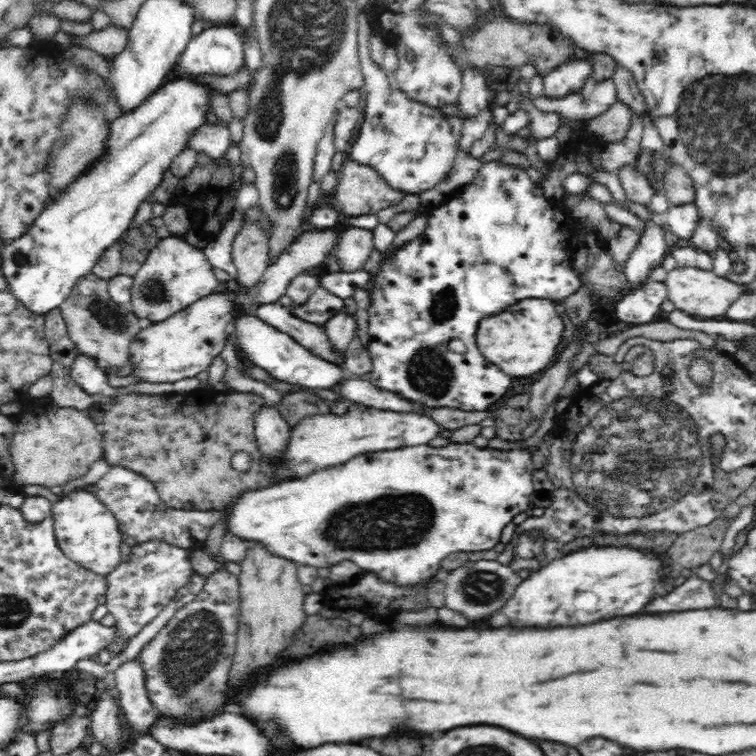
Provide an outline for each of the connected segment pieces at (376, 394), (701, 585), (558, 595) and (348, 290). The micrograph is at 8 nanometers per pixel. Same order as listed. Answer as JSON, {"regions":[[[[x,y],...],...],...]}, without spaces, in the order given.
{"regions":[[[[350,378],[342,386],[336,386],[334,392],[353,403],[362,403],[378,410],[392,410],[392,412],[406,412],[406,414],[420,414],[428,416],[428,410],[412,400],[404,400],[400,396],[392,396],[392,392],[384,392],[372,384],[368,378]]],[[[696,576],[688,578],[682,586],[672,592],[654,594],[652,600],[642,608],[648,614],[664,614],[664,612],[686,612],[686,610],[710,610],[716,606],[716,594],[706,580]]],[[[586,548],[576,550],[561,558],[552,560],[552,564],[534,572],[524,580],[514,596],[488,618],[490,628],[566,628],[566,626],[588,626],[600,620],[612,620],[622,616],[638,614],[640,608],[650,600],[658,584],[658,566],[660,562],[654,556],[644,556],[628,548]]],[[[364,270],[356,272],[321,272],[320,285],[328,292],[340,298],[350,298],[358,288],[364,289],[366,284],[372,282],[372,277]]]]}

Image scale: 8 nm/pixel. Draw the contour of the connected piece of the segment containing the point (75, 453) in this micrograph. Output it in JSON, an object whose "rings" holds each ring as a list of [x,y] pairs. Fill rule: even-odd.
{"rings":[[[50,404],[42,414],[34,416],[36,428],[22,428],[20,417],[14,418],[15,429],[9,442],[9,456],[14,464],[8,480],[12,487],[44,486],[50,489],[76,478],[84,477],[96,460],[102,460],[103,438],[101,427],[85,411]]]}

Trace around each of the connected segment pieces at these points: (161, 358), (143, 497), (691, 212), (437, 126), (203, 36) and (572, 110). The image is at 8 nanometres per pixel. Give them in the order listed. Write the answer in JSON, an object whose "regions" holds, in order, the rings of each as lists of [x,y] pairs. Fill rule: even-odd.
{"regions":[[[[337,226],[332,230],[300,232],[287,252],[284,252],[275,264],[268,265],[262,278],[252,288],[237,287],[234,291],[205,296],[183,311],[170,315],[166,320],[144,328],[131,345],[133,373],[140,382],[163,383],[195,377],[199,372],[207,370],[212,360],[220,355],[226,346],[226,340],[234,331],[236,318],[251,312],[257,305],[276,302],[285,295],[292,278],[296,278],[301,272],[320,269],[336,244],[340,230],[342,228]]],[[[111,466],[98,482],[95,496],[100,503],[118,518],[126,532],[134,536],[138,543],[148,540],[162,540],[178,548],[198,549],[207,540],[212,526],[221,520],[220,511],[213,510],[179,510],[169,508],[160,498],[152,482],[137,472],[120,466]]],[[[694,203],[670,206],[664,214],[664,220],[679,239],[691,239],[698,226],[706,221]]],[[[371,13],[360,16],[359,58],[364,76],[360,90],[365,95],[366,103],[358,138],[349,151],[350,161],[369,165],[387,181],[390,188],[418,195],[436,186],[450,170],[459,147],[464,120],[443,115],[438,108],[412,100],[406,93],[390,87],[387,74],[372,60],[370,38],[373,24]]],[[[206,28],[200,34],[191,36],[179,57],[178,72],[190,74],[192,78],[206,74],[228,76],[245,67],[242,36],[232,28]]],[[[590,78],[577,92],[568,93],[561,100],[546,94],[533,99],[534,106],[540,112],[558,112],[570,120],[588,121],[596,115],[606,112],[617,101],[614,81],[595,82]]]]}

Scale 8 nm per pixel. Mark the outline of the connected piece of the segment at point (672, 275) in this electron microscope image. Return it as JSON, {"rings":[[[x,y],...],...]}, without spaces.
{"rings":[[[694,266],[676,267],[666,272],[664,282],[668,289],[668,299],[676,308],[692,316],[702,316],[704,319],[721,319],[733,302],[738,300],[743,288],[726,278],[720,278],[715,273]]]}

